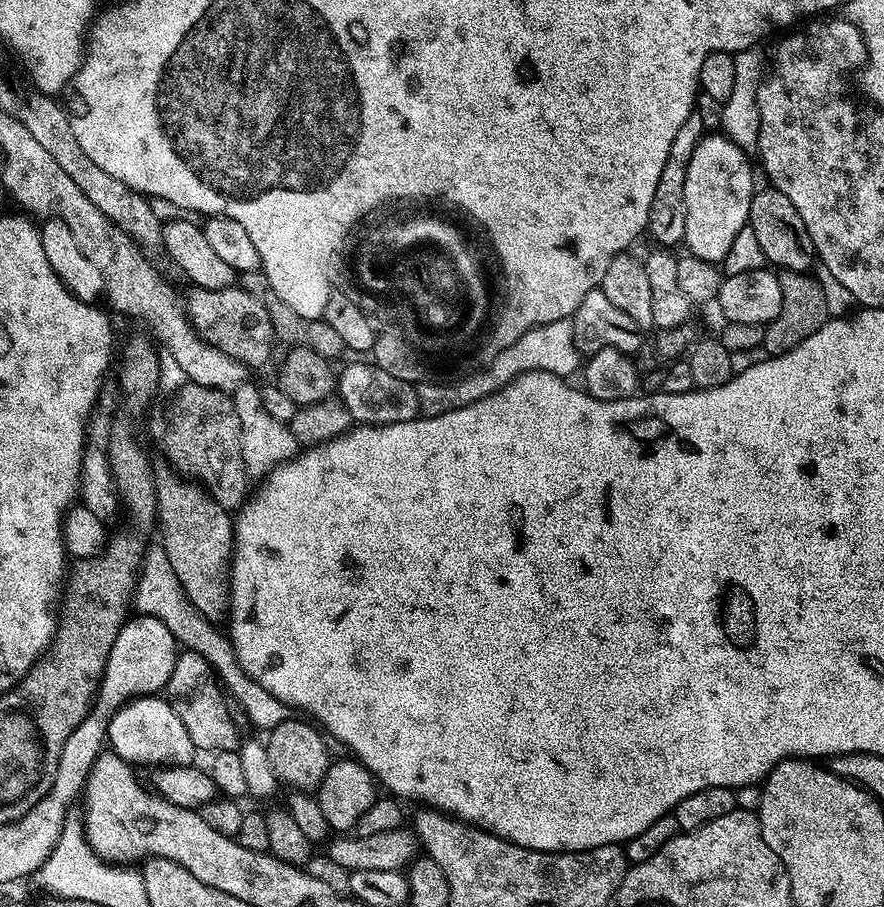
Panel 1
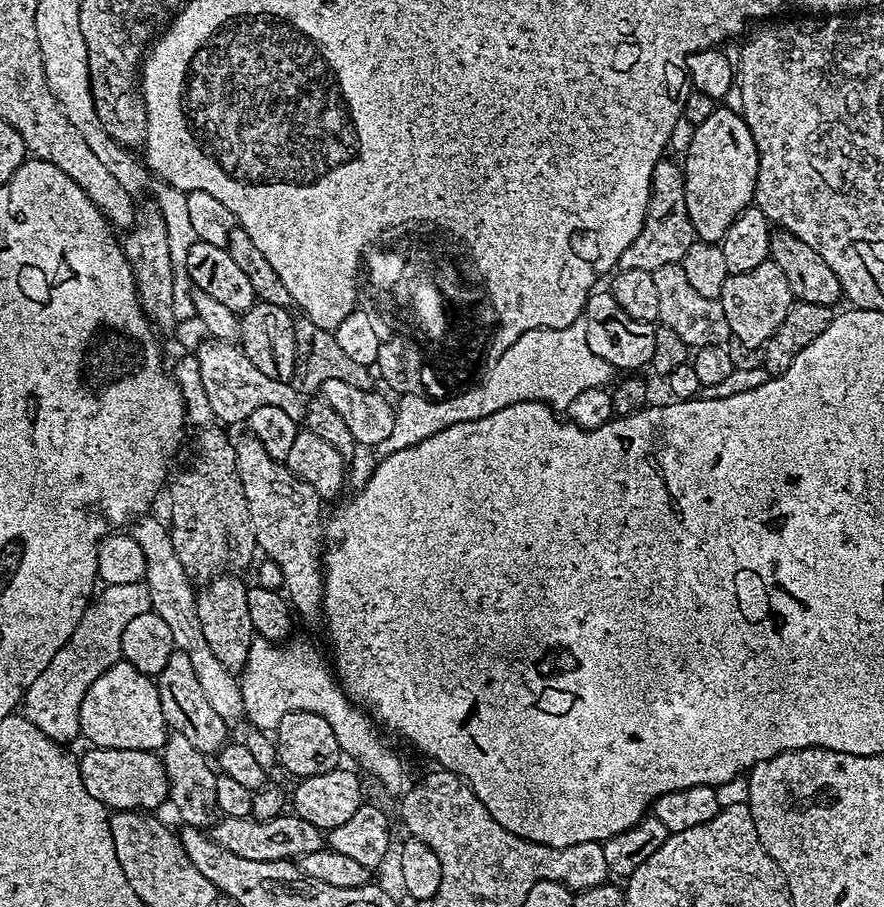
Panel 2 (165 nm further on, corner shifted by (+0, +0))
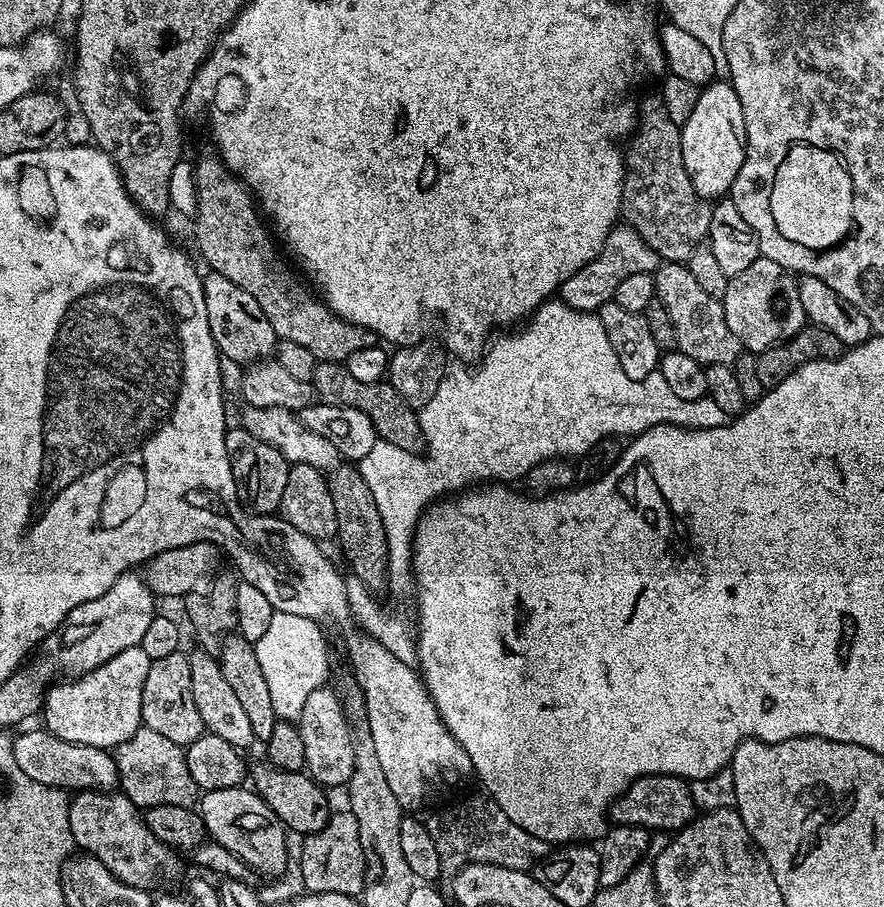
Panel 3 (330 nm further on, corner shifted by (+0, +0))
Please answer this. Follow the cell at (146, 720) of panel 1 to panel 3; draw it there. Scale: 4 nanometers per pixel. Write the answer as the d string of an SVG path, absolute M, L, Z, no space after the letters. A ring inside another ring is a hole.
M131 648L92 672L53 683L43 701L43 727L66 742L115 750L142 727L142 686L152 662L146 650Z

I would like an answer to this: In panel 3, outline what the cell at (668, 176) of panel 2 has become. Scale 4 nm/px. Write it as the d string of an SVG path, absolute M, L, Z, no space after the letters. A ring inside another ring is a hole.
M627 222L617 223L610 230L602 250L582 270L570 274L570 278L558 289L564 303L579 312L596 312L603 304L609 303L618 290L618 282L629 274L655 273L662 261L656 251L640 236L640 231Z

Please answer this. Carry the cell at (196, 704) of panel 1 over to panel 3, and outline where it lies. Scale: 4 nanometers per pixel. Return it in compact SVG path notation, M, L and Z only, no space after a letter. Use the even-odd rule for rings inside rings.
M183 651L167 654L165 657L153 660L150 666L150 674L146 674L146 682L142 686L142 724L150 730L158 730L158 734L170 738L170 742L181 746L187 746L198 737L205 735L204 723L194 706L194 693L190 687L190 662Z

